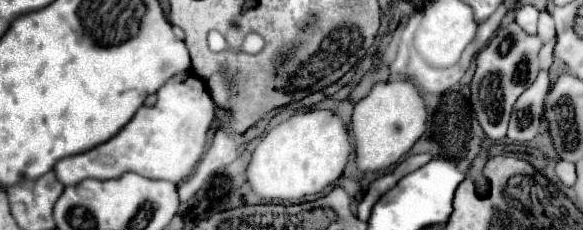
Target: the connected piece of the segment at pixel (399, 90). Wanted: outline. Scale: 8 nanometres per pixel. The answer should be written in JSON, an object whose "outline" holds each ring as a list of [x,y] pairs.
{"outline":[[[410,81],[376,83],[372,91],[356,103],[352,113],[352,135],[356,141],[356,165],[362,173],[382,171],[406,155],[426,131],[426,105],[420,91]]]}

